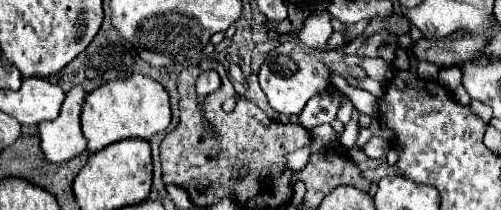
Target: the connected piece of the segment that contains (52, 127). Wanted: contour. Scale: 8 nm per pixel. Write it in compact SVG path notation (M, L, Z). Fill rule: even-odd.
M72 87L66 93L58 119L44 121L42 125L38 125L42 151L48 161L64 163L86 149L86 139L82 137L80 129L80 113L84 99L84 87Z

